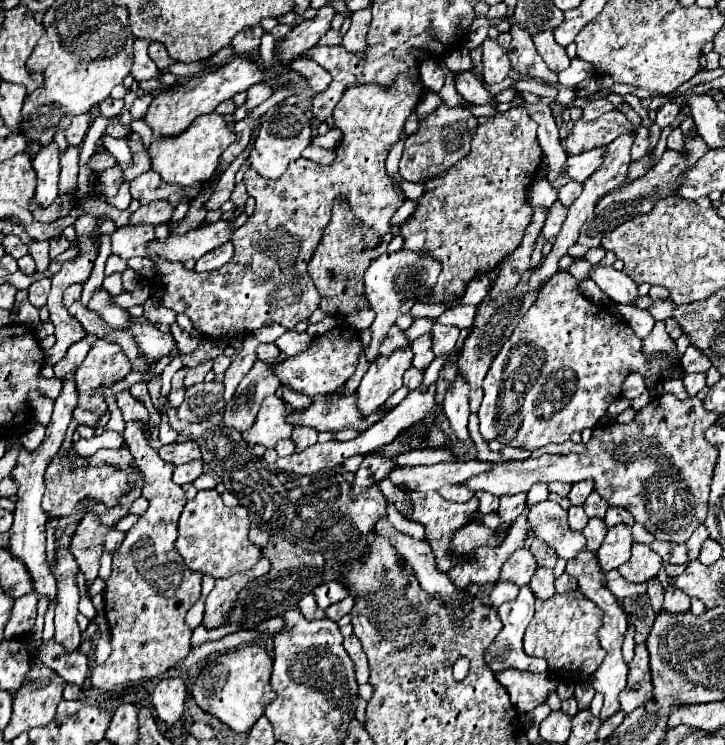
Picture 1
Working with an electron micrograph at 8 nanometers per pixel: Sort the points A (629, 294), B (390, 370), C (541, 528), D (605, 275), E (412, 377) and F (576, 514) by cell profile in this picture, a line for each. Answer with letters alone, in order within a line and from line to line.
A D
B
C
E
F

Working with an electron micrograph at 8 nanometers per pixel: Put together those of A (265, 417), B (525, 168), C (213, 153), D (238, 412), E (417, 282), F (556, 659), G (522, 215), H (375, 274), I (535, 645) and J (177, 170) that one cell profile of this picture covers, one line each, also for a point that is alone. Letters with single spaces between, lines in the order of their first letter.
A
B G
C J
D
E H
F I

